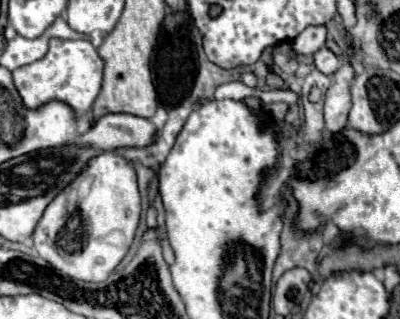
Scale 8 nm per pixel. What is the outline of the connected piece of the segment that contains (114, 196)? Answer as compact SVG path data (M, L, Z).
M114 149L92 157L88 165L76 175L76 179L52 199L52 203L46 207L44 215L40 217L34 229L32 241L40 257L52 263L52 267L56 267L58 271L64 271L72 279L98 283L108 279L114 267L128 253L138 223L140 223L140 193L138 193L136 169L132 161L126 161L122 157L122 149Z

